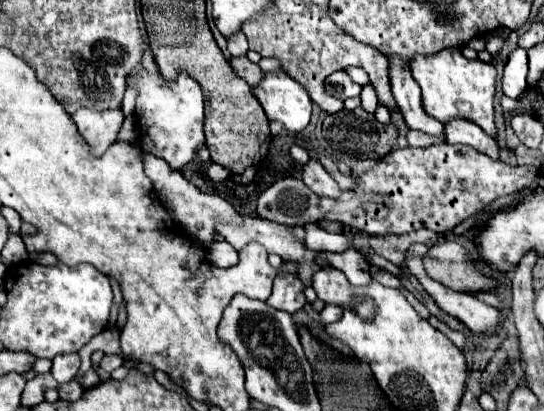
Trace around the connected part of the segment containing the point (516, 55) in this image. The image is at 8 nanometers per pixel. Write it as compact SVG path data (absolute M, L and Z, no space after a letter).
M516 48L514 52L510 52L510 58L504 66L504 76L502 76L502 90L508 98L518 100L522 96L522 92L528 88L526 72L528 72L526 50Z

